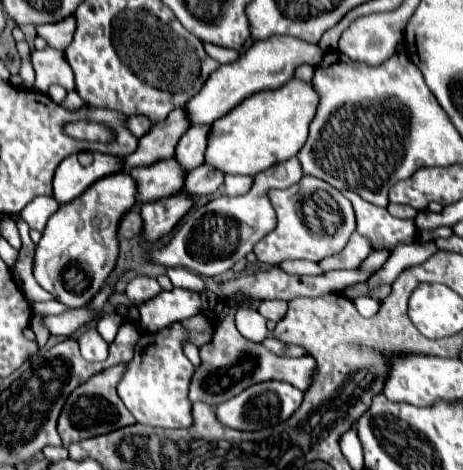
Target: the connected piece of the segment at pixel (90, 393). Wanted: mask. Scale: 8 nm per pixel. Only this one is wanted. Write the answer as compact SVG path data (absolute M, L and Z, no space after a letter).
M116 364L114 368L106 368L106 372L92 376L90 380L86 380L86 384L80 384L68 396L68 400L60 412L60 418L58 418L58 434L62 438L62 446L68 448L72 442L108 434L112 430L118 430L118 428L124 428L124 426L136 422L134 416L130 416L130 412L126 412L126 406L122 404L122 400L118 400L116 386L118 386L118 380L122 378L122 372L126 372L126 364Z

